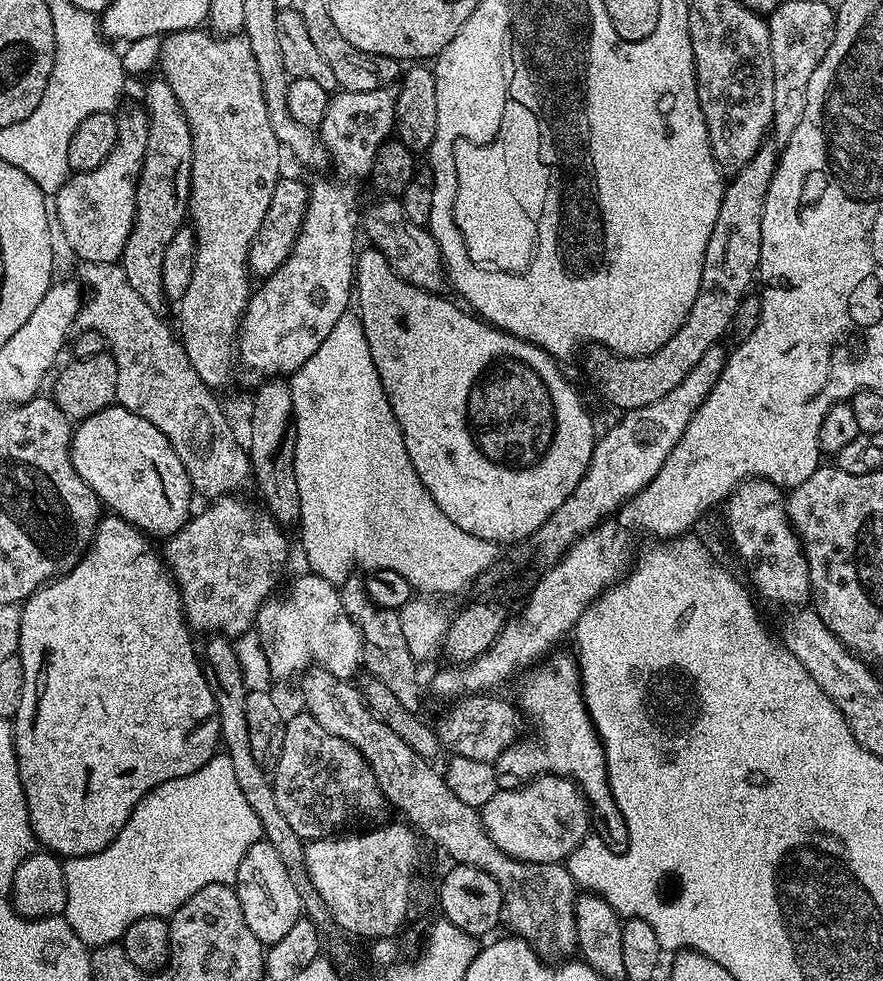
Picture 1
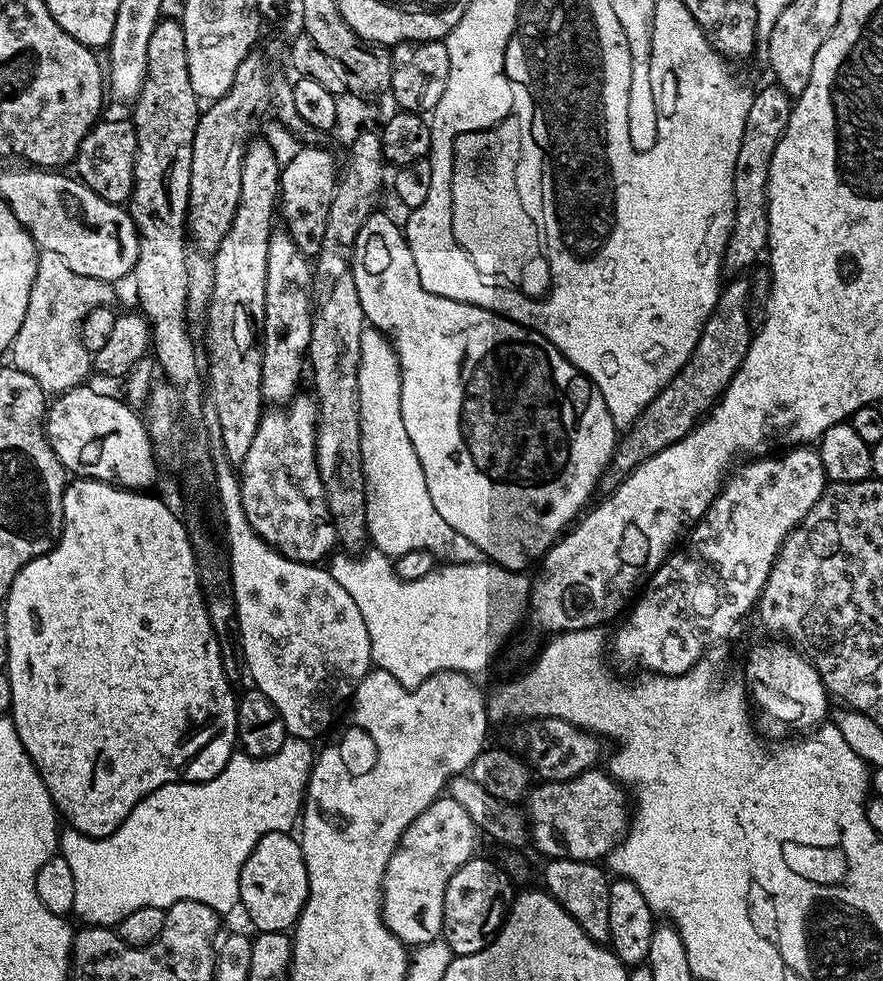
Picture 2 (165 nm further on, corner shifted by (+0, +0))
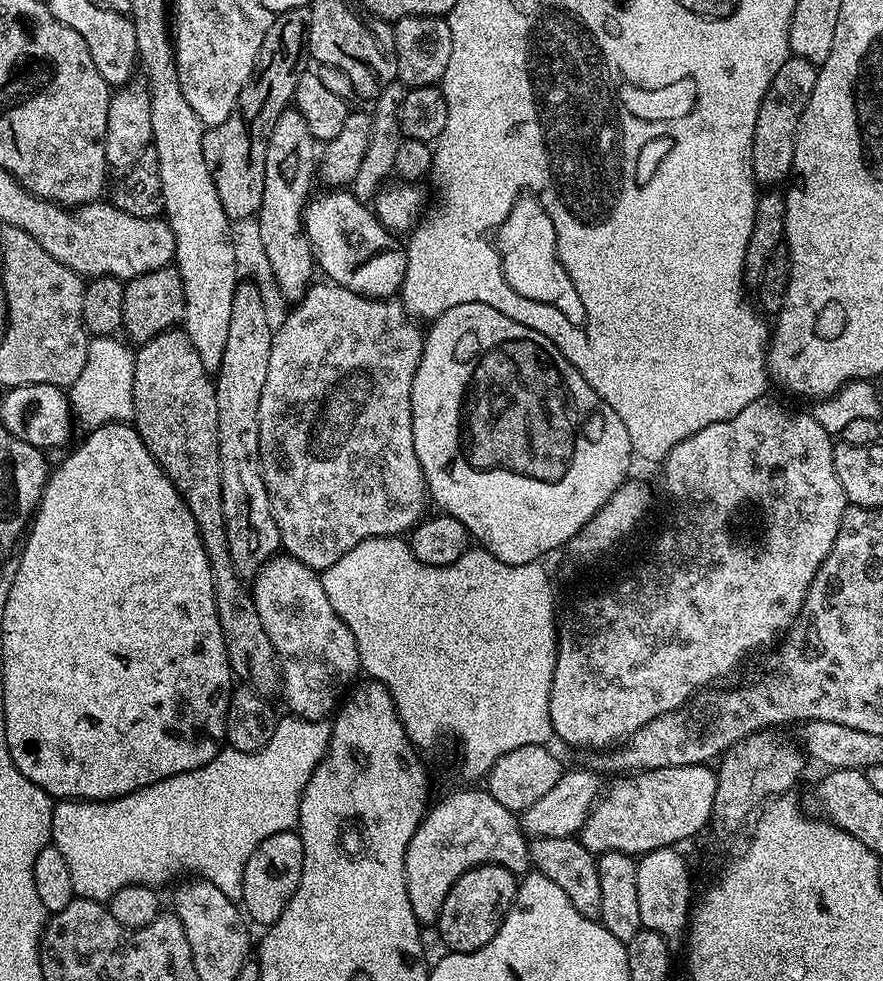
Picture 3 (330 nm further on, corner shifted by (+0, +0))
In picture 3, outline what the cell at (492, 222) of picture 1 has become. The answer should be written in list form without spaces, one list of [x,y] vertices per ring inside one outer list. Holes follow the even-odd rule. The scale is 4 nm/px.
[[[523,195],[517,200],[494,236],[496,249],[500,251],[500,265],[504,268],[508,287],[522,294],[522,298],[552,304],[554,310],[562,310],[562,315],[571,324],[583,325],[588,315],[582,306],[582,298],[578,298],[578,290],[574,290],[570,274],[566,274],[563,266],[558,266],[560,260],[554,260],[550,248],[546,248],[546,240],[556,238],[555,234],[546,234],[550,232],[546,230],[546,213],[548,209],[531,195]]]

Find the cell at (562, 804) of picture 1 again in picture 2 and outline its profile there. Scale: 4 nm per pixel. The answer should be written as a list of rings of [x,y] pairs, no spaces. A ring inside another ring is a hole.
[[[589,770],[572,780],[540,782],[526,797],[531,843],[544,858],[600,862],[624,839],[630,823],[630,797],[607,771]]]

